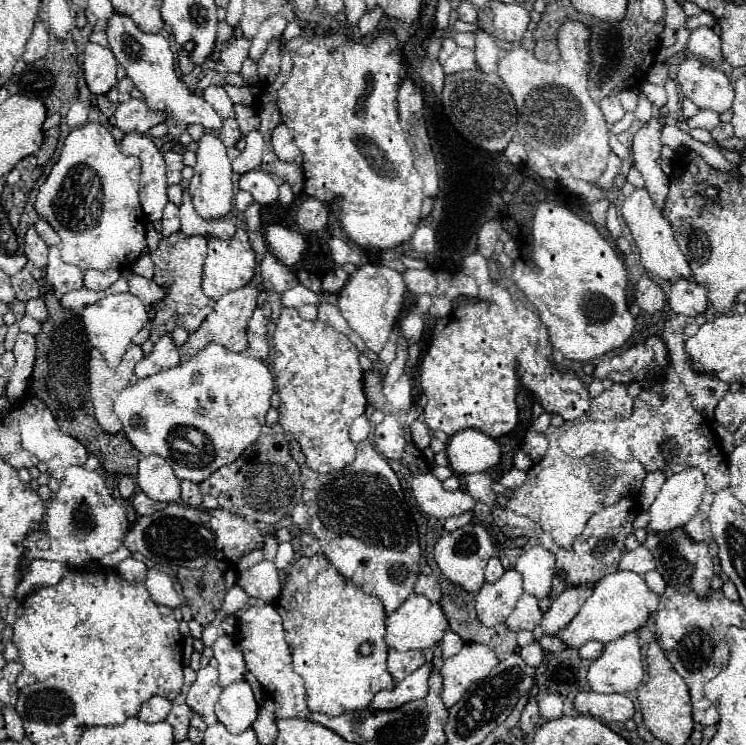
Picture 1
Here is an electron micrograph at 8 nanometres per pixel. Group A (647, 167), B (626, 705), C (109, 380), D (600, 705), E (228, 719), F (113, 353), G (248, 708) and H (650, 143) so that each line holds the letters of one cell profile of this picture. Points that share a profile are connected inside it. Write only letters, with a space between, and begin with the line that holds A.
A H
B D
C
E G
F

